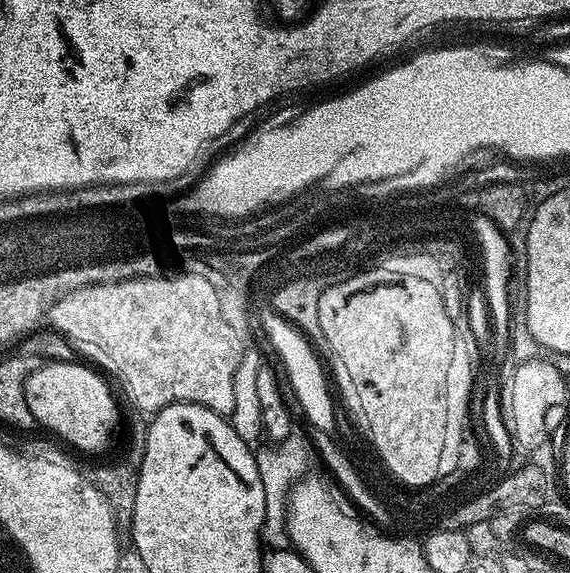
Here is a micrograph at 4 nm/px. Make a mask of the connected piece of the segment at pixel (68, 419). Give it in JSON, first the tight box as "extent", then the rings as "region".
{"extent":[26,361,116,451],"region":[[[80,361],[45,363],[37,366],[26,381],[26,405],[30,405],[30,413],[41,428],[53,431],[80,451],[100,451],[111,441],[116,427],[116,403],[103,378],[103,374]]]}

